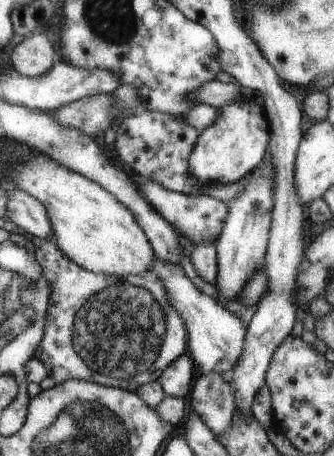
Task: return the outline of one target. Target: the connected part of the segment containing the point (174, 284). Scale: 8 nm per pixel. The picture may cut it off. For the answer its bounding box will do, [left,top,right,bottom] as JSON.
[148,254,246,375]

